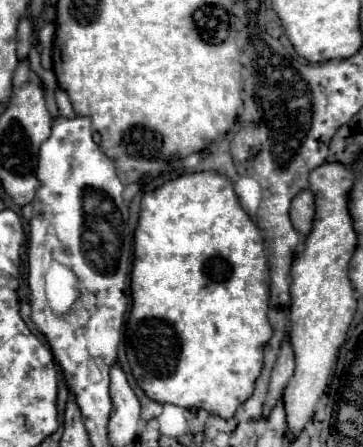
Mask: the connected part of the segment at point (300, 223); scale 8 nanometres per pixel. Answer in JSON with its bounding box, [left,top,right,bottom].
[291,189,315,239]

